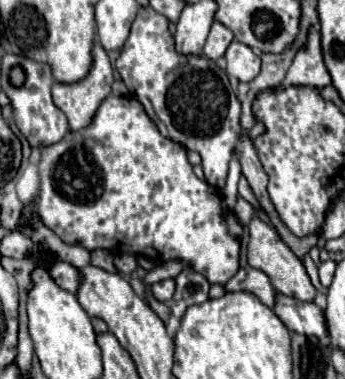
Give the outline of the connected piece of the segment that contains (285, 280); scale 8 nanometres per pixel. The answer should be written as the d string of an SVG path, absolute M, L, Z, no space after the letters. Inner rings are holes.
M254 216L248 224L248 232L250 232L250 240L248 240L248 264L256 270L262 270L264 274L268 274L272 286L276 288L276 292L284 294L284 296L292 296L304 302L314 300L316 290L310 284L310 278L304 270L304 264L294 256L294 252L280 240L278 232L266 224L264 220L260 220L258 216Z

